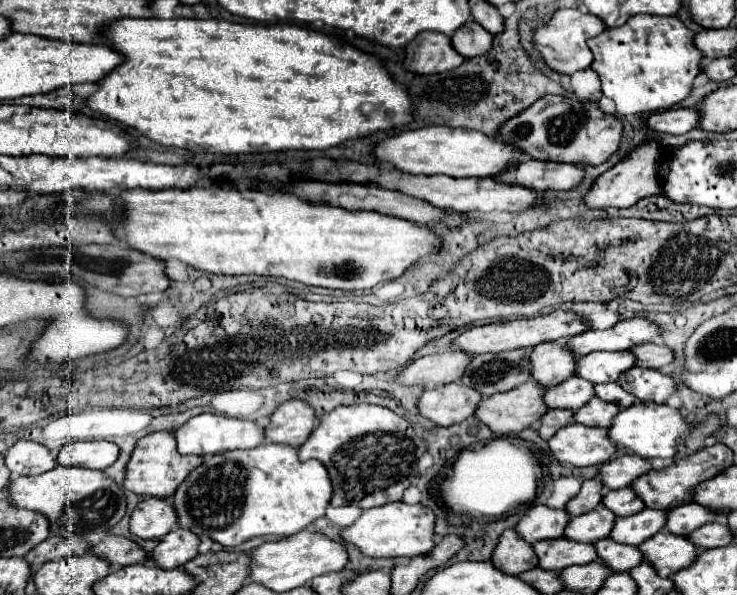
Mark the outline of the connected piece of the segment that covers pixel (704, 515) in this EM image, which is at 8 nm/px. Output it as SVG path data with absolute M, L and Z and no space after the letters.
M688 503L688 505L680 505L680 507L674 507L672 511L668 511L668 519L666 519L664 529L674 533L674 535L686 537L694 529L698 529L700 525L704 525L708 521L714 521L716 517L718 515L704 509L702 505Z

